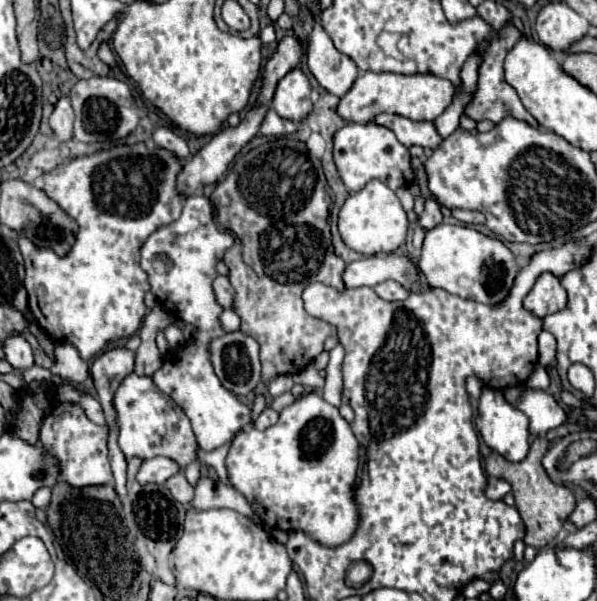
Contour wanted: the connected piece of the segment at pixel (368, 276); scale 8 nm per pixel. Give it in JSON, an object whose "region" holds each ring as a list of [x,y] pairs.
{"region":[[[382,254],[380,256],[368,256],[362,260],[352,262],[344,272],[344,284],[346,288],[358,288],[358,286],[376,286],[384,280],[396,280],[406,290],[418,280],[418,270],[412,264],[408,256],[398,254]]]}

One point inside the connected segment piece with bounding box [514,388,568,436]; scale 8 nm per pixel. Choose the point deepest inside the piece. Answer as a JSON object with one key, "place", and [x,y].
{"place":[544,413]}

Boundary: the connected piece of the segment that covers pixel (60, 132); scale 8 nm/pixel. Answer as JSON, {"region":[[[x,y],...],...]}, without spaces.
{"region":[[[64,96],[56,102],[56,108],[50,116],[50,128],[60,142],[66,142],[72,138],[72,124],[74,124],[74,110],[70,106],[68,96]]]}

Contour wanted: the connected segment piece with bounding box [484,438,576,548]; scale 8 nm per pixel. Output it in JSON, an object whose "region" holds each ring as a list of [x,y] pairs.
{"region":[[[536,438],[530,446],[530,452],[528,456],[522,460],[522,462],[508,462],[506,458],[502,458],[500,454],[492,452],[488,458],[486,458],[486,464],[484,464],[484,470],[488,476],[494,476],[494,478],[502,478],[506,480],[510,486],[512,486],[512,494],[514,494],[514,500],[516,500],[516,506],[518,506],[518,512],[526,524],[526,538],[524,542],[528,546],[534,546],[534,548],[546,548],[550,546],[558,532],[562,530],[566,518],[572,514],[574,506],[576,506],[576,500],[574,500],[574,494],[566,488],[566,486],[556,486],[544,472],[542,468],[542,456],[546,454],[548,450],[548,440],[544,438]]]}

